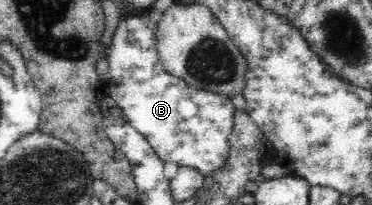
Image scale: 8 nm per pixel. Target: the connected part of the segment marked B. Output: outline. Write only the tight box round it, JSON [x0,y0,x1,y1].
[103,16,235,177]

